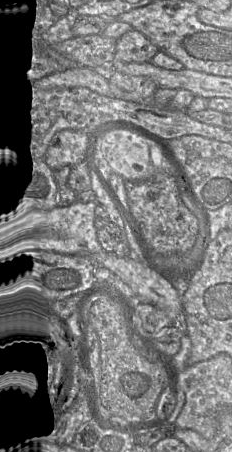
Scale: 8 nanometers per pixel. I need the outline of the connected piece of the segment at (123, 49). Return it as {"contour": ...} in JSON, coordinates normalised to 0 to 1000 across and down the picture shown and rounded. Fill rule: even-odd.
{"contour":[[[569,62],[504,86],[496,131],[543,139],[647,137],[681,113],[616,73]]]}

